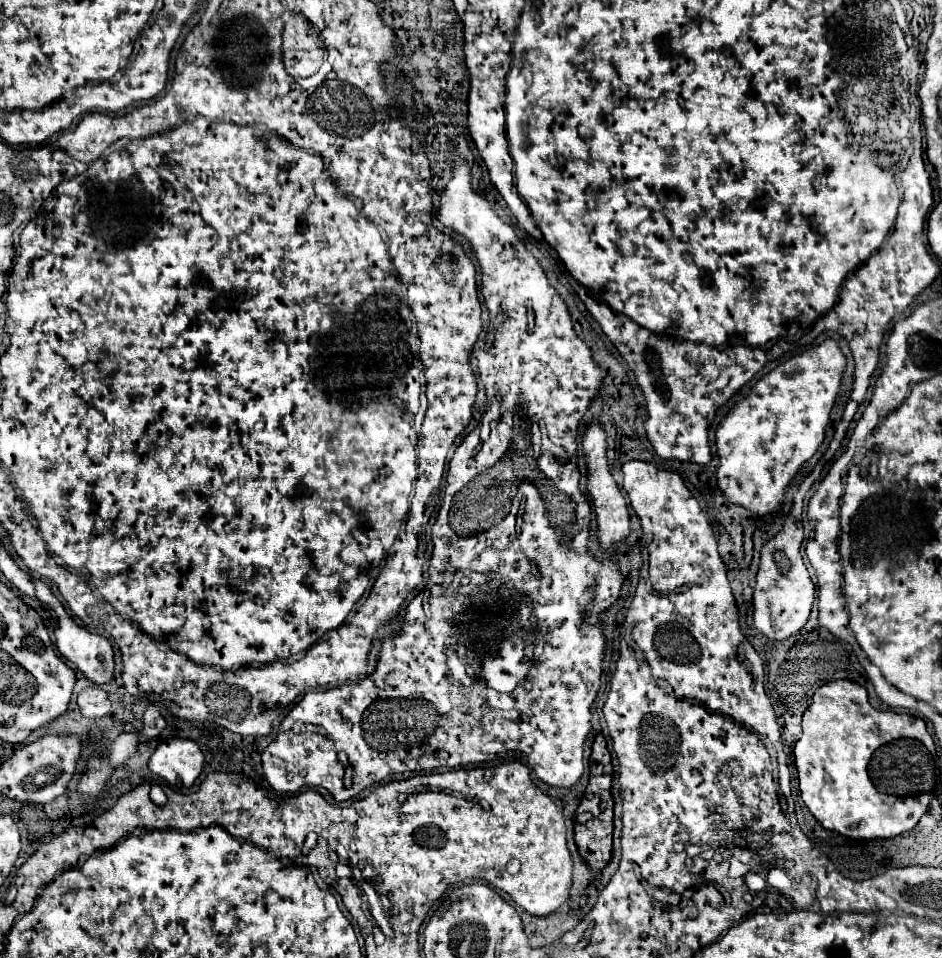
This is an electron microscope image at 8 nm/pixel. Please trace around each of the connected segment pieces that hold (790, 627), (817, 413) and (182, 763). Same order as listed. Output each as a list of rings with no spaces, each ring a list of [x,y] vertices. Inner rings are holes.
[[[789,515],[787,525],[783,525],[783,529],[761,547],[761,565],[753,595],[753,619],[755,627],[775,641],[783,641],[801,631],[801,627],[809,619],[811,605],[815,599],[815,585],[801,557],[801,541],[803,527],[797,523],[797,519]]]
[[[829,339],[759,379],[751,393],[729,411],[715,433],[719,453],[717,483],[727,501],[761,515],[781,507],[789,481],[813,457],[825,437],[843,369],[845,357],[837,343]]]
[[[165,739],[149,759],[149,769],[171,787],[187,789],[203,771],[203,753],[191,739]]]

